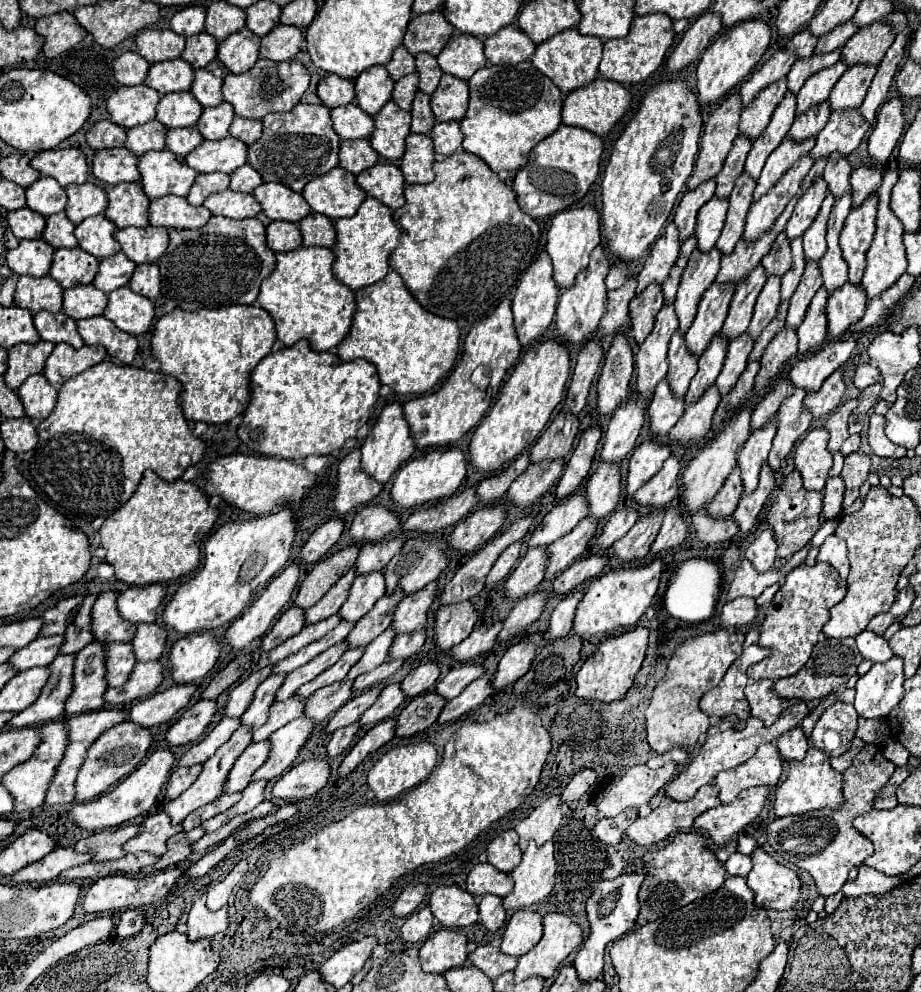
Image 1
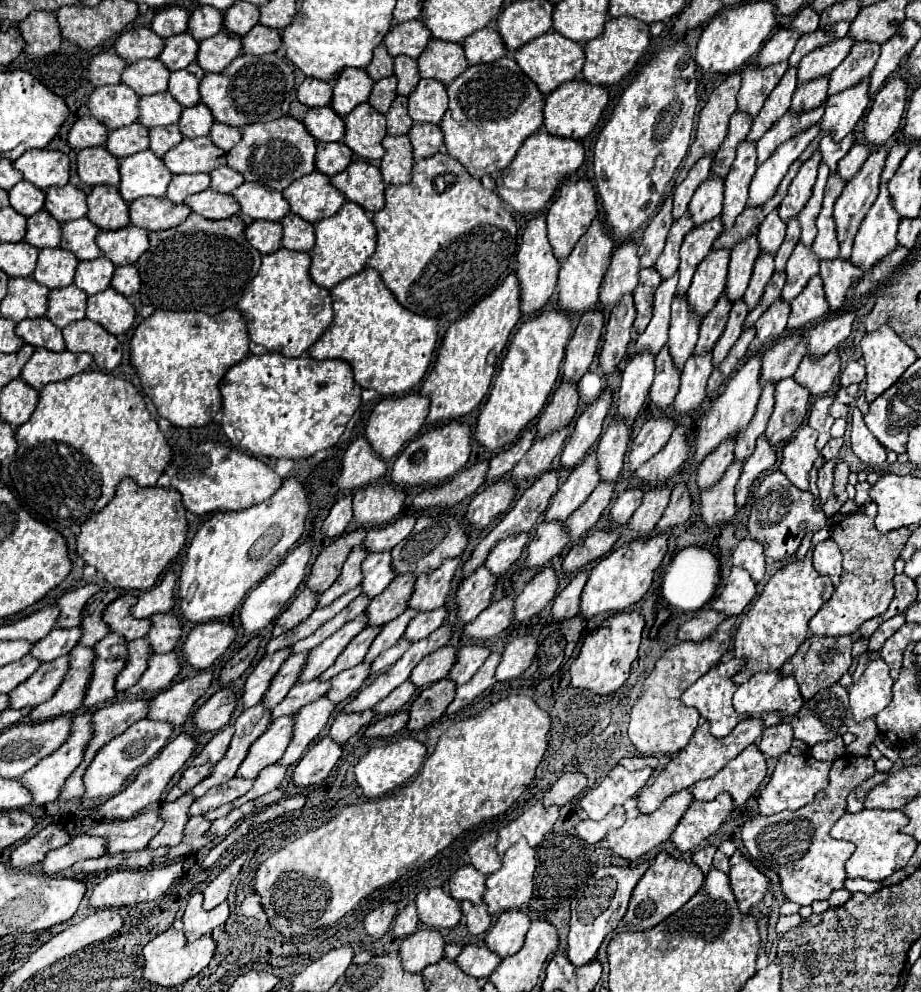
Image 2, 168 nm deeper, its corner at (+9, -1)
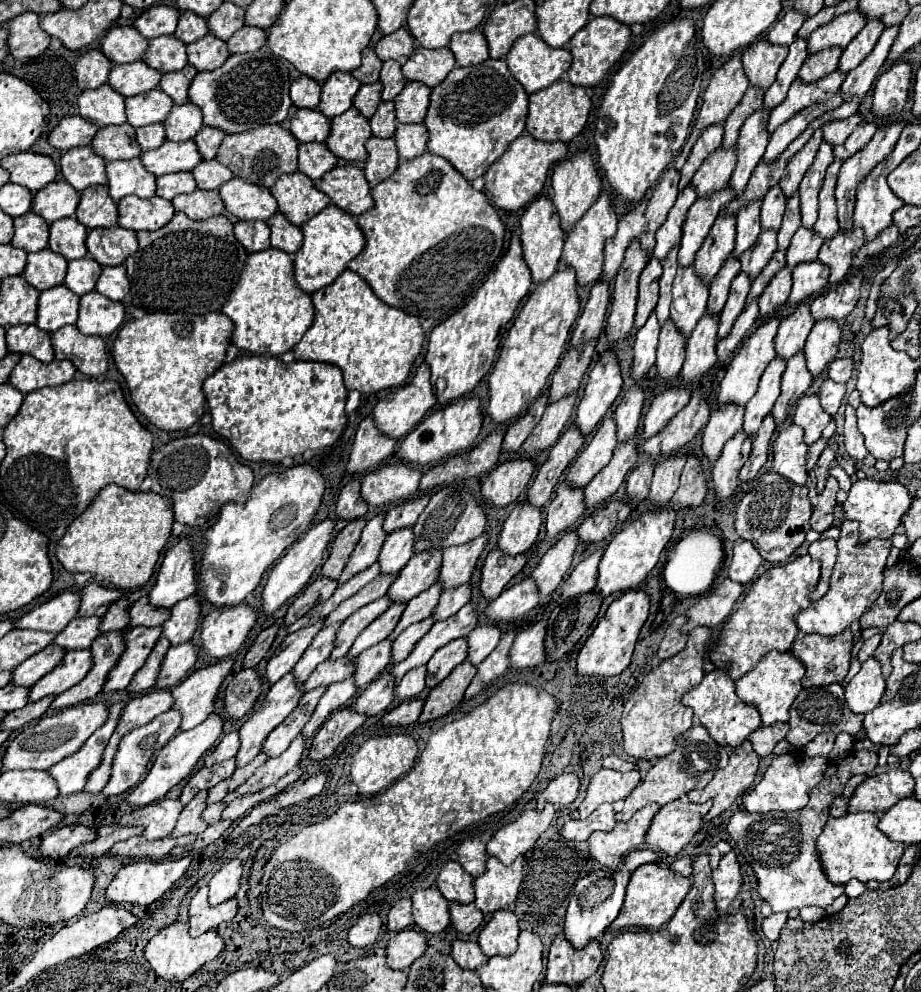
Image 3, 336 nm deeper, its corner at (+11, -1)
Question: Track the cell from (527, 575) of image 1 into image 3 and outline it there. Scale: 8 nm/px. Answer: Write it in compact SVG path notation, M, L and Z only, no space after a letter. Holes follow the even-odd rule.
M559 483L553 501L547 505L545 535L557 537L559 533L571 531L583 517L583 493L571 493L567 485Z

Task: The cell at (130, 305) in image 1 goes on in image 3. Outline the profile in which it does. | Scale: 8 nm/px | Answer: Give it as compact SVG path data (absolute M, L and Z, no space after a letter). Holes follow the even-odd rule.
M91 291L81 297L77 327L85 335L111 335L123 325L125 309L121 303L111 301L99 291Z

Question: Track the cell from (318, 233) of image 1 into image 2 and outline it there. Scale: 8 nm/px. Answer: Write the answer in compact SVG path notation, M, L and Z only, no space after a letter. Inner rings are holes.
M287 213L281 219L283 225L283 241L281 245L285 249L293 249L293 251L311 251L315 245L315 233L313 233L313 225L307 223L305 219L297 217L295 213Z

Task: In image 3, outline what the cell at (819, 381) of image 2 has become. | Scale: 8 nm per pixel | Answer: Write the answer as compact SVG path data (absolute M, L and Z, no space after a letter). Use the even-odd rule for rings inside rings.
M819 321L811 329L803 353L807 359L807 369L815 379L835 359L839 339L841 339L841 327L837 321Z

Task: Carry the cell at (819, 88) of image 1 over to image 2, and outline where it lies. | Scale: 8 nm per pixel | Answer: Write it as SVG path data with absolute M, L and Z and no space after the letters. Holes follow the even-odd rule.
M847 35L843 39L831 41L829 45L823 45L821 49L813 49L813 53L807 53L799 63L799 85L817 79L821 75L829 75L851 51L853 39Z

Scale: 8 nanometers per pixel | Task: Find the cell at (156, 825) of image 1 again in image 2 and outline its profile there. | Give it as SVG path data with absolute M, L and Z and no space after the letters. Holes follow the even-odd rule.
M183 795L173 803L165 803L161 807L161 817L165 819L165 827L151 839L149 847L157 849L157 847L165 847L165 845L179 845L185 837L185 825L189 821L189 807L195 801L195 797Z

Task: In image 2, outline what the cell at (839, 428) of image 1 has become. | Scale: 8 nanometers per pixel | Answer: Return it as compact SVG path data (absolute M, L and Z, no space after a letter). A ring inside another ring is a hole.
M825 395L825 397L817 397L817 401L813 403L813 407L811 407L811 413L809 413L809 419L807 419L807 423L815 429L815 431L819 431L819 439L817 439L817 449L823 449L825 447L825 443L829 441L829 429L831 429L831 425L833 425L833 417L829 415L829 407L831 407L831 403L833 403L833 397L829 397L829 395Z

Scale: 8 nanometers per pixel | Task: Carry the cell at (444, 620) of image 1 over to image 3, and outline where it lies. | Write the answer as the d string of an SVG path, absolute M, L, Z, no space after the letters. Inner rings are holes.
M493 549L481 567L481 583L479 591L485 601L493 601L499 597L503 587L521 571L525 565L525 555L521 557L507 557L499 549Z

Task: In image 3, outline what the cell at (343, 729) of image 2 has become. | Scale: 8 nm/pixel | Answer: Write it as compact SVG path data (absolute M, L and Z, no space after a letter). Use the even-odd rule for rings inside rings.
M383 675L379 679L375 679L351 705L349 709L355 713L361 713L365 717L373 717L385 709L389 709L389 705L395 701L393 697L393 681L389 675Z

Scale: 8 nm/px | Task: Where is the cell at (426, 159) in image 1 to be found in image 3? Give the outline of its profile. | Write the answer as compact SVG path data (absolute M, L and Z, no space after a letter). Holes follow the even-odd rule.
M371 137L367 141L367 153L369 153L369 159L365 165L365 177L371 187L389 179L397 171L399 153L393 139Z

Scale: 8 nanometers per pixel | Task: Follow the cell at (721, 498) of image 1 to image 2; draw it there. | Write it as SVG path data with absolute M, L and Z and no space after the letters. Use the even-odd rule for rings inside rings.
M729 437L729 441L723 441L713 453L709 453L709 457L705 457L705 461L701 461L697 469L697 485L701 491L715 485L721 479L721 475L733 461L733 449L735 437Z

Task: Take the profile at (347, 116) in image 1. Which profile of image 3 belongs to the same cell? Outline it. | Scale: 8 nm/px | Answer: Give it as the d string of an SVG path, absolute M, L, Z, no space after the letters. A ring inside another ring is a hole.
M299 109L291 121L291 133L301 143L323 143L331 133L331 119L325 117L319 109Z

